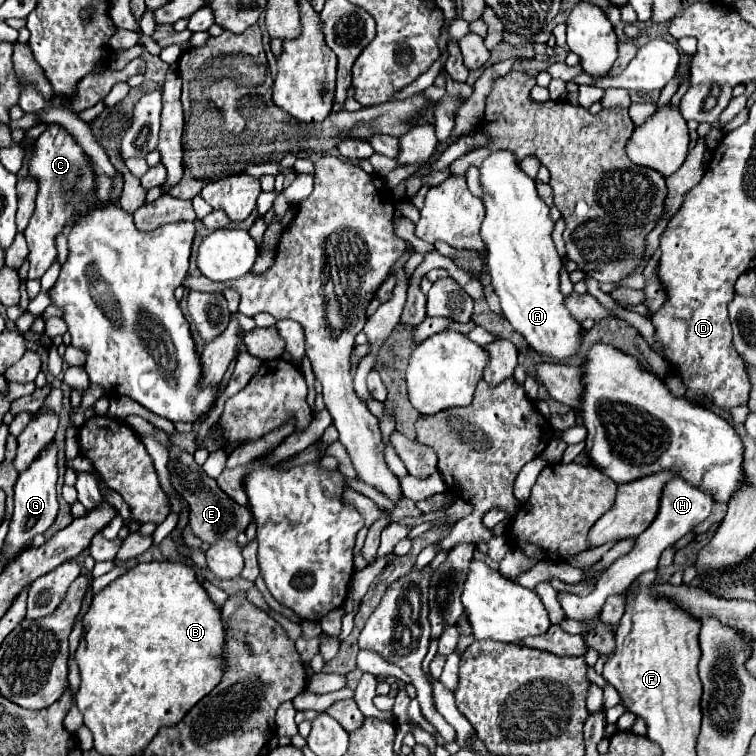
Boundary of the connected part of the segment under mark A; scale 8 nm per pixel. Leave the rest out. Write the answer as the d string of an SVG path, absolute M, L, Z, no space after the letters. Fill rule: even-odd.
M508 150L492 152L484 160L480 166L480 180L486 206L486 218L480 234L486 242L488 274L492 278L494 292L500 298L504 318L524 336L528 348L536 354L554 360L574 356L582 344L584 328L576 318L572 318L560 292L562 258L558 256L550 236L554 230L550 208L542 198L538 198L534 180L520 170L514 154Z

